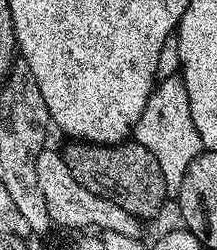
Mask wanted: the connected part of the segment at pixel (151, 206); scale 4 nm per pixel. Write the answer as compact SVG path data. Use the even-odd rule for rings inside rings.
M70 140L65 144L66 150L61 151L62 159L64 164L68 164L68 172L76 176L76 184L84 184L88 192L96 192L120 204L120 208L128 208L132 216L143 220L154 218L161 212L168 187L164 172L160 172L160 163L156 161L156 156L152 156L152 152L148 152L148 148L133 140L116 144Z

